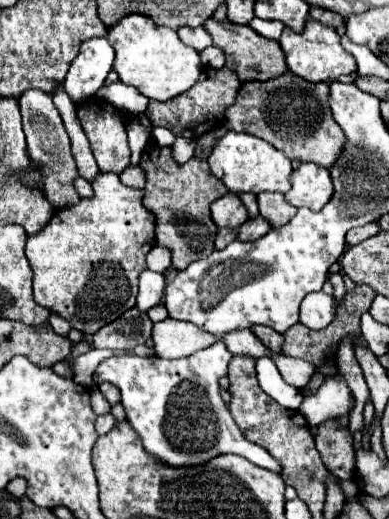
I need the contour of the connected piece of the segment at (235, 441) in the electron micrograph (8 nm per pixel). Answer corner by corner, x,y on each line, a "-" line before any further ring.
222,341
184,359
110,357
94,373
96,383
110,381
121,393
126,419
142,437
144,449
172,467
206,463
222,453
236,453
253,464
280,473
280,463
262,447
248,441
220,399
218,379
226,375
230,353

